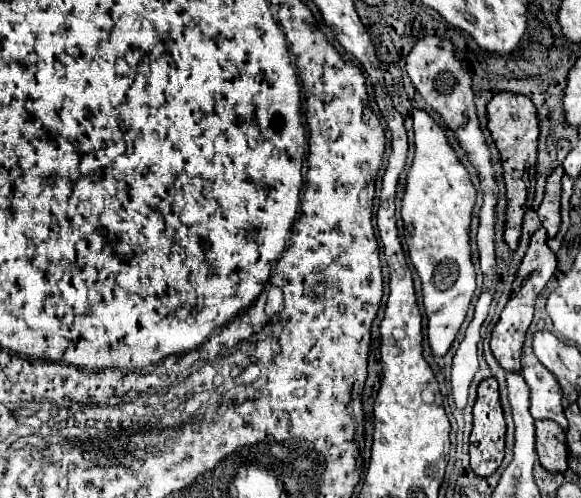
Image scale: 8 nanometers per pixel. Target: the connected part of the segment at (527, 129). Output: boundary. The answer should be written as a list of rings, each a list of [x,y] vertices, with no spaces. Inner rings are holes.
[[[497,93],[489,105],[487,105],[487,115],[489,115],[489,131],[495,139],[495,145],[501,153],[503,169],[505,169],[505,183],[507,183],[507,223],[505,223],[505,241],[507,245],[515,251],[519,245],[521,237],[521,223],[525,215],[525,201],[527,201],[527,183],[523,181],[523,175],[529,171],[529,167],[535,165],[537,161],[537,139],[539,139],[539,117],[533,101],[525,95],[517,93]]]

